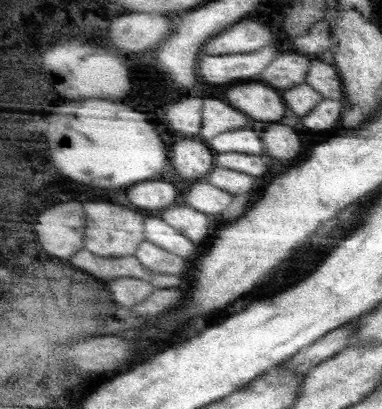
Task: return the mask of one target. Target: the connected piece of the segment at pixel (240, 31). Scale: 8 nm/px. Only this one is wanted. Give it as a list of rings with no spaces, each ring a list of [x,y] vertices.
[[[242,20],[232,29],[210,39],[204,54],[220,56],[220,54],[248,54],[256,50],[260,52],[270,42],[268,24],[260,20]]]

